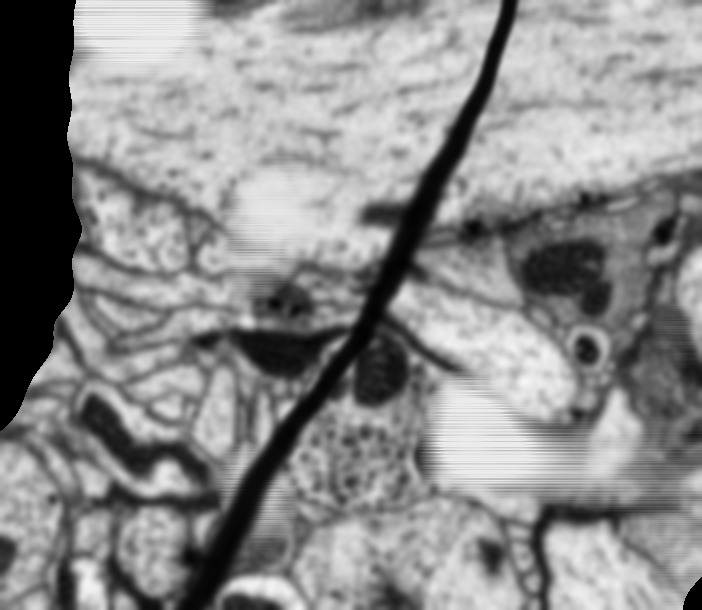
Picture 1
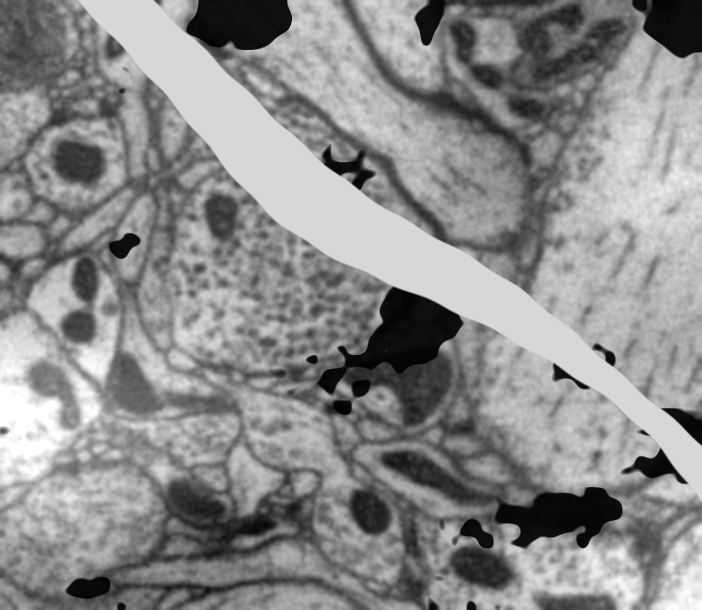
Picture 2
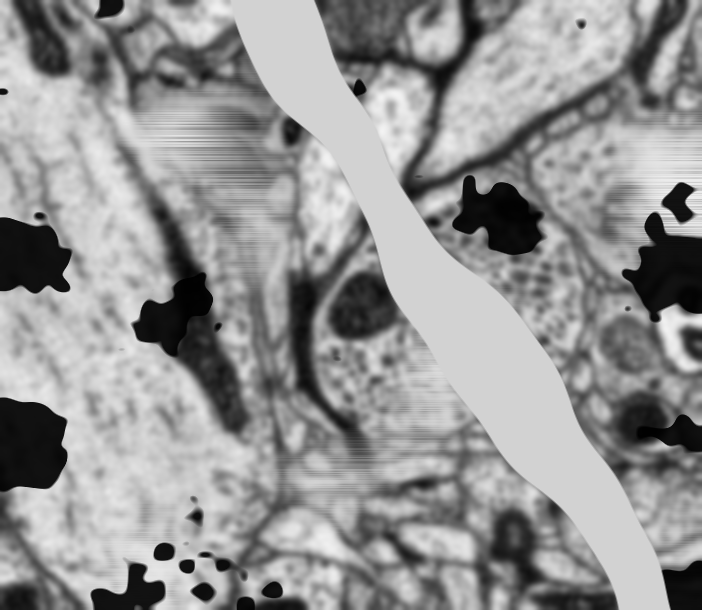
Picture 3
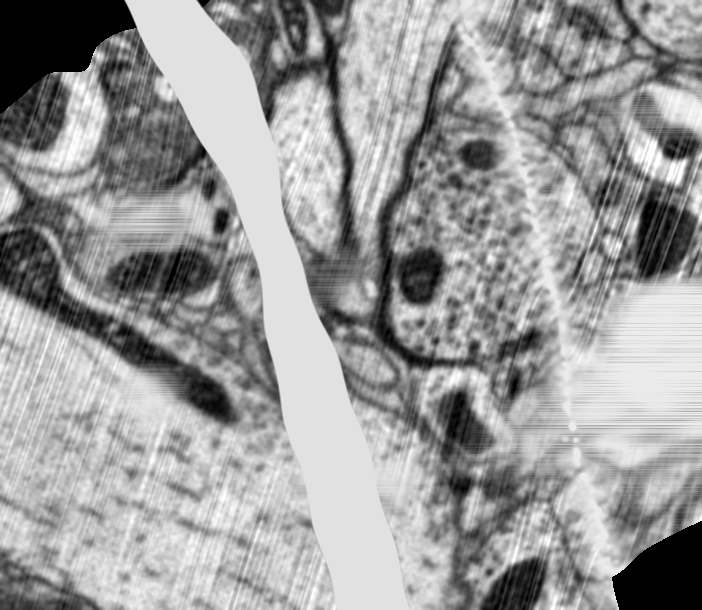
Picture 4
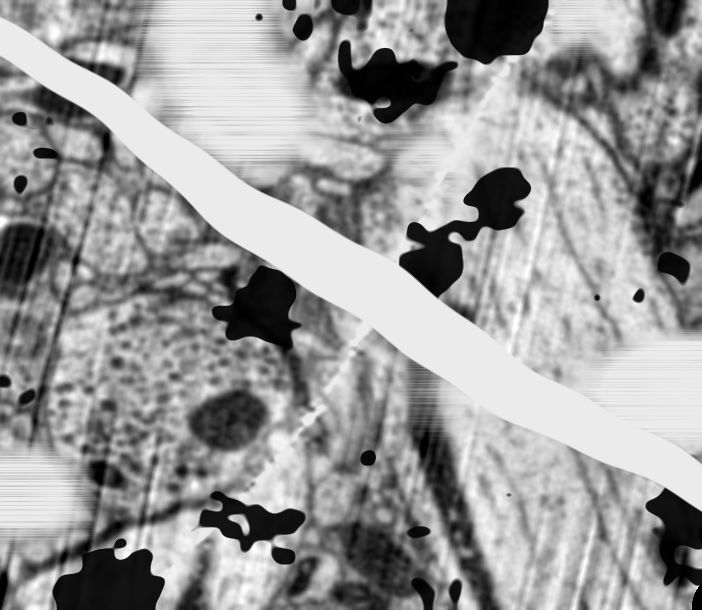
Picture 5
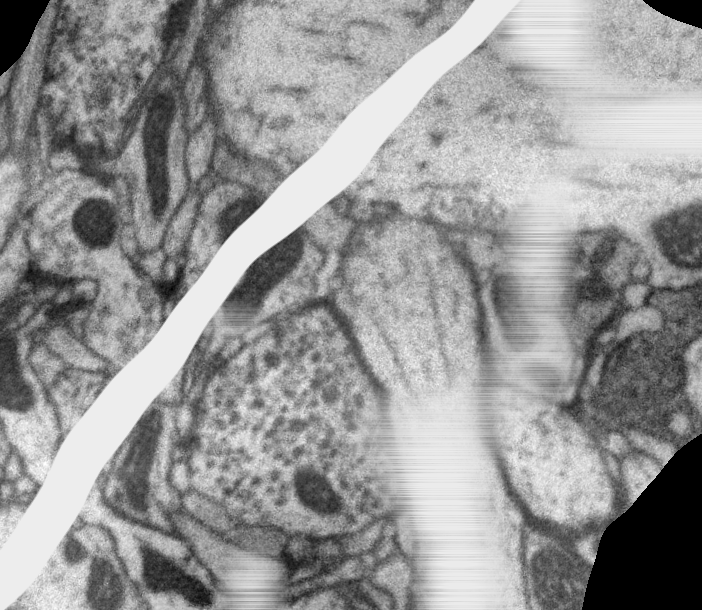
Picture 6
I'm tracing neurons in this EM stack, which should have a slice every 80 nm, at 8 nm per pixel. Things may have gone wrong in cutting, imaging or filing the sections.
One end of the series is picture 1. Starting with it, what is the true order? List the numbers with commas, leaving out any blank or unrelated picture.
1, 3, 5, 4, 2, 6

